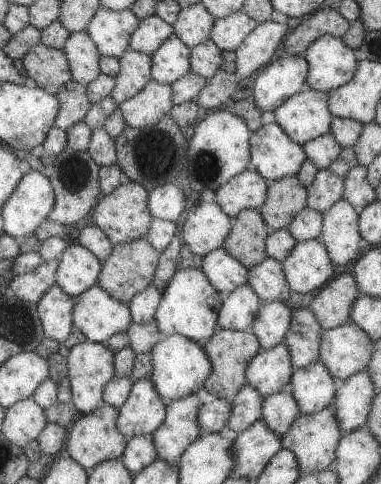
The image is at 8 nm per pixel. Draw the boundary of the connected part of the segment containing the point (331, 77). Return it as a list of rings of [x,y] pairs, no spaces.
[[[321,35],[299,55],[307,63],[304,87],[325,94],[349,82],[360,61],[355,49],[347,46],[341,37]]]

